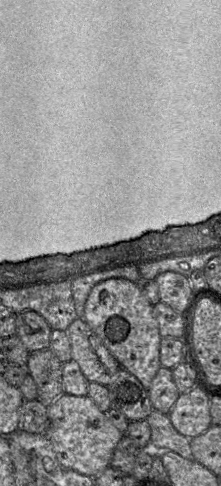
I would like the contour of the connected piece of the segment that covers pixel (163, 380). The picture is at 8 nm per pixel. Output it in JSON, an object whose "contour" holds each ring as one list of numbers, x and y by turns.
{"contour":[[161,366,148,393,153,408,164,414,169,414,180,395,173,380,172,369]]}

